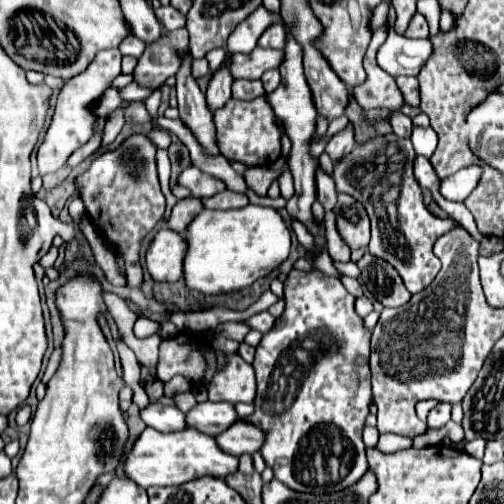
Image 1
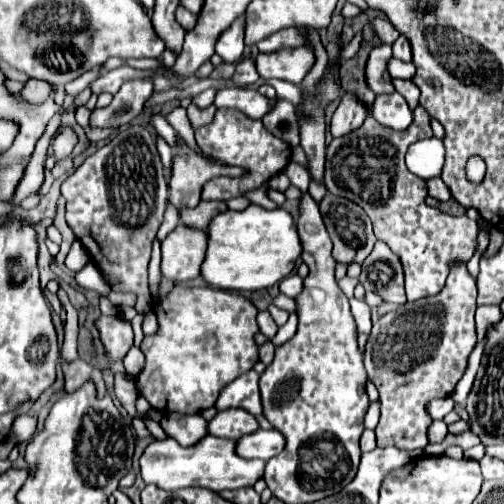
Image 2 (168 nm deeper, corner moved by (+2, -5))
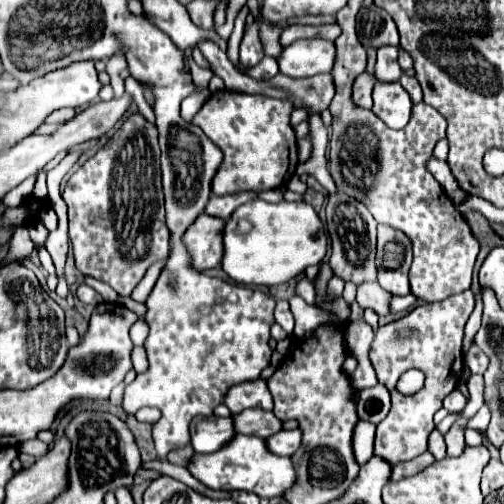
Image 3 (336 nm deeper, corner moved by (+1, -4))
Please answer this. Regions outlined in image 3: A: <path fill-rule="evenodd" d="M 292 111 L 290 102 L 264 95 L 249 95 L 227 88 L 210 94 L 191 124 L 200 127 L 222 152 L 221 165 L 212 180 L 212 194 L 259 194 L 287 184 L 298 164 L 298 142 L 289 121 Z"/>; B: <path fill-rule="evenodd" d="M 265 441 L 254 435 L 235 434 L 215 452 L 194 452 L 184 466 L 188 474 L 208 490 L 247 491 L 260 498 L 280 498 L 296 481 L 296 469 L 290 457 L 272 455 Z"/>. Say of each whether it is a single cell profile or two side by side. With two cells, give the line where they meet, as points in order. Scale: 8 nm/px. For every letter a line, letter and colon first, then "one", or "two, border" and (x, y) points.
A: one
B: one

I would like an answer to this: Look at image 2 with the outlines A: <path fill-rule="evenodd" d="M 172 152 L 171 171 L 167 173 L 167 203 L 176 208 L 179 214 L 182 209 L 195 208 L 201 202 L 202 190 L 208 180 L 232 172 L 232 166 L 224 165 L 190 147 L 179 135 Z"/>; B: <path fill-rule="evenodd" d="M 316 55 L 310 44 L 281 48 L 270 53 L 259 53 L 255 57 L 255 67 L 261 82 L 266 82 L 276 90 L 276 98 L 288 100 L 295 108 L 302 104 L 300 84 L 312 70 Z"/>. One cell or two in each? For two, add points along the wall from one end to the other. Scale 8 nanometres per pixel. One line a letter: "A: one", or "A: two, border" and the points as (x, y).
A: one
B: two, border (266, 82), (270, 78), (277, 77), (299, 85)

